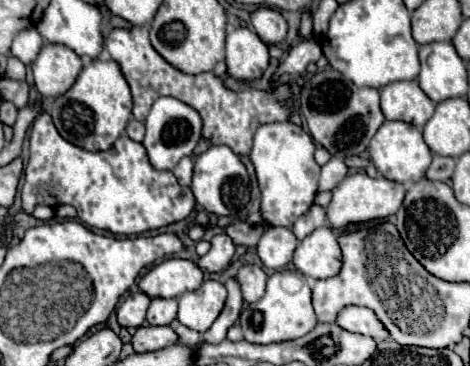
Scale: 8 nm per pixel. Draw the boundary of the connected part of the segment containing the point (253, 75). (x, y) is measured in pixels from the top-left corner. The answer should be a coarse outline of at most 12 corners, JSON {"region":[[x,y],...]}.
{"region":[[240,26],[226,36],[230,76],[256,80],[264,74],[268,46]]}

